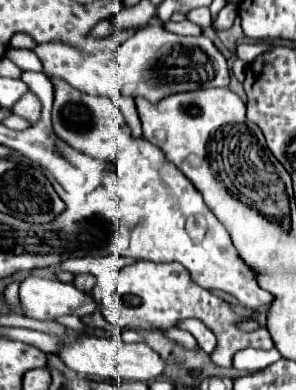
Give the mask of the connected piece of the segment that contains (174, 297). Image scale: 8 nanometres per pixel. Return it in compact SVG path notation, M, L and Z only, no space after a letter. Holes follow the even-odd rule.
M138 261L134 265L126 265L110 284L102 283L100 277L95 277L94 289L90 294L101 304L101 313L114 329L142 327L142 329L170 329L178 319L200 319L204 321L216 335L217 347L210 355L212 363L218 367L232 367L232 357L236 351L246 347L256 349L274 349L274 341L268 329L258 329L252 333L244 333L236 329L240 321L222 299L212 295L210 291L190 285L190 275L178 263L154 263L154 261ZM114 315L121 315L120 318Z

